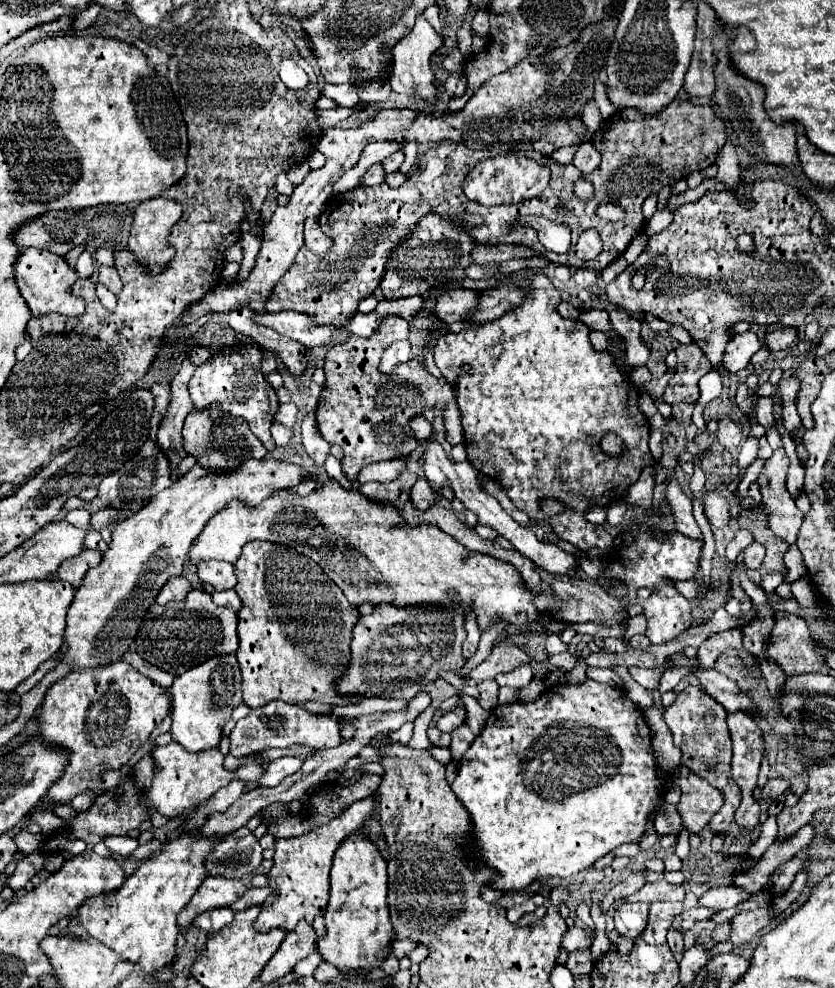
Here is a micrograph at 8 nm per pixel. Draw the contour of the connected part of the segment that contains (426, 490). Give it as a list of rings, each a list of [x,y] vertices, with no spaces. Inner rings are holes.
[[[418,479],[416,485],[412,487],[412,503],[422,511],[434,505],[434,489],[426,479]]]

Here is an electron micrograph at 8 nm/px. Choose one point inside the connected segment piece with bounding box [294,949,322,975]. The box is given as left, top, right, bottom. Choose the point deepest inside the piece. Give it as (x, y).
(307, 966)

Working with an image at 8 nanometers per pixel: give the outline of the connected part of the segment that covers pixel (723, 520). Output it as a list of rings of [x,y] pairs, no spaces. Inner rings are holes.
[[[710,491],[704,497],[704,515],[710,523],[710,527],[724,527],[730,519],[728,513],[728,501],[718,491]]]

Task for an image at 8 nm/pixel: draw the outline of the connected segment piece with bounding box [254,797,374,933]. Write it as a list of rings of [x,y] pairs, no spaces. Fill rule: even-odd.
[[[374,797],[362,799],[348,807],[340,817],[334,821],[312,829],[306,835],[300,837],[288,837],[288,839],[276,839],[274,847],[274,865],[268,871],[268,885],[274,891],[274,903],[264,903],[260,909],[260,915],[254,923],[256,931],[266,933],[270,929],[284,929],[286,933],[294,931],[298,921],[312,923],[318,915],[326,911],[326,903],[330,897],[330,867],[332,867],[332,855],[338,849],[338,845],[358,831],[370,817],[374,809]]]

